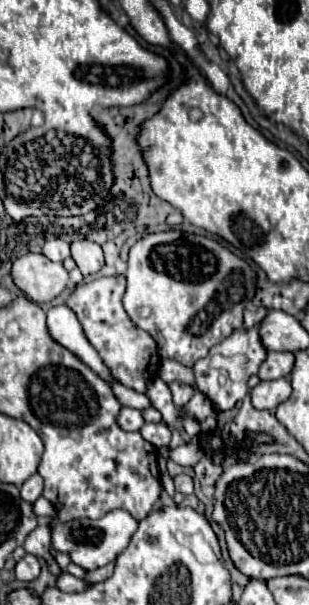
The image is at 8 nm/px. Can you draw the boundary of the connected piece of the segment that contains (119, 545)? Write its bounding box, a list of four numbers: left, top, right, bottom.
[53,509,139,571]

